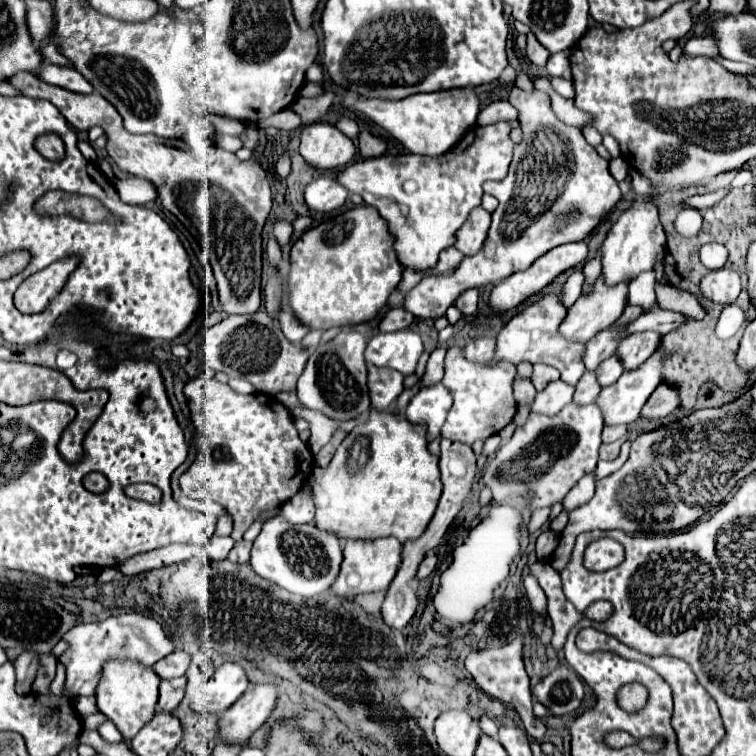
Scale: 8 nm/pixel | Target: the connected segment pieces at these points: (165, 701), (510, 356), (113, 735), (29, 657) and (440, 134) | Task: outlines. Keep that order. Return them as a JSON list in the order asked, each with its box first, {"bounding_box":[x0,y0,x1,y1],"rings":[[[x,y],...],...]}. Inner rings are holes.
[{"bounding_box":[159,677,187,713],"rings":[[[187,677],[163,679],[159,685],[159,707],[167,713],[173,713],[185,695]]]},{"bounding_box":[495,287,585,385],"rings":[[[555,287],[547,295],[543,295],[537,303],[527,305],[519,313],[511,317],[511,321],[501,329],[497,337],[497,357],[495,361],[511,361],[519,365],[521,361],[529,363],[545,363],[561,371],[561,379],[569,385],[575,385],[579,377],[585,371],[585,365],[581,363],[581,357],[585,355],[583,343],[573,343],[567,337],[561,337],[559,327],[561,321],[567,317],[567,307],[563,305],[563,289]]]},{"bounding_box":[97,721,123,743],"rings":[[[111,721],[101,723],[101,725],[97,727],[97,731],[99,731],[99,735],[101,735],[105,741],[111,741],[111,743],[115,743],[115,741],[123,741],[121,733],[117,731],[117,727],[115,727]]]},{"bounding_box":[13,651,39,695],"rings":[[[25,651],[17,657],[17,661],[13,665],[15,665],[15,671],[17,671],[17,693],[29,695],[31,685],[33,685],[35,675],[37,675],[37,669],[39,669],[39,653]]]},{"bounding_box":[353,89,479,157],"rings":[[[449,89],[425,95],[413,95],[413,97],[405,97],[401,101],[393,101],[393,99],[359,99],[353,107],[355,113],[363,113],[365,117],[369,117],[373,123],[377,123],[379,127],[383,127],[393,139],[397,139],[409,153],[417,153],[417,155],[429,155],[429,157],[437,157],[445,151],[449,151],[453,145],[457,145],[457,141],[461,139],[461,135],[469,129],[473,129],[477,115],[479,115],[479,97],[475,95],[473,89]]]}]

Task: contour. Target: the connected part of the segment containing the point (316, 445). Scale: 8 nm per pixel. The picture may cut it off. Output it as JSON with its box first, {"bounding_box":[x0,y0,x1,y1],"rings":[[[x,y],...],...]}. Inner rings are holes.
{"bounding_box":[293,409,339,453],"rings":[[[295,409],[293,415],[303,417],[309,421],[311,425],[311,437],[309,437],[309,449],[313,453],[319,453],[323,445],[327,445],[331,441],[331,435],[335,433],[339,421],[333,421],[329,417],[325,417],[323,413],[311,411],[311,409]]]}

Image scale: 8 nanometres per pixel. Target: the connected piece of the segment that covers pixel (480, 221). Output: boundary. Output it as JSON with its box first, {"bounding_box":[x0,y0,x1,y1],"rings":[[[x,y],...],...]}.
{"bounding_box":[455,207,491,255],"rings":[[[483,207],[473,209],[473,213],[465,221],[465,225],[457,231],[455,247],[463,255],[477,255],[479,249],[483,247],[483,241],[487,239],[489,225],[491,225],[491,215]]]}

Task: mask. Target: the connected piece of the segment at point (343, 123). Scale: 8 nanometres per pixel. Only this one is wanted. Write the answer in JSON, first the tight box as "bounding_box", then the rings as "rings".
{"bounding_box":[335,116,359,141],"rings":[[[339,116],[337,123],[335,123],[337,129],[341,129],[341,133],[345,133],[351,141],[357,141],[357,135],[359,135],[359,127],[356,121],[346,116]]]}

